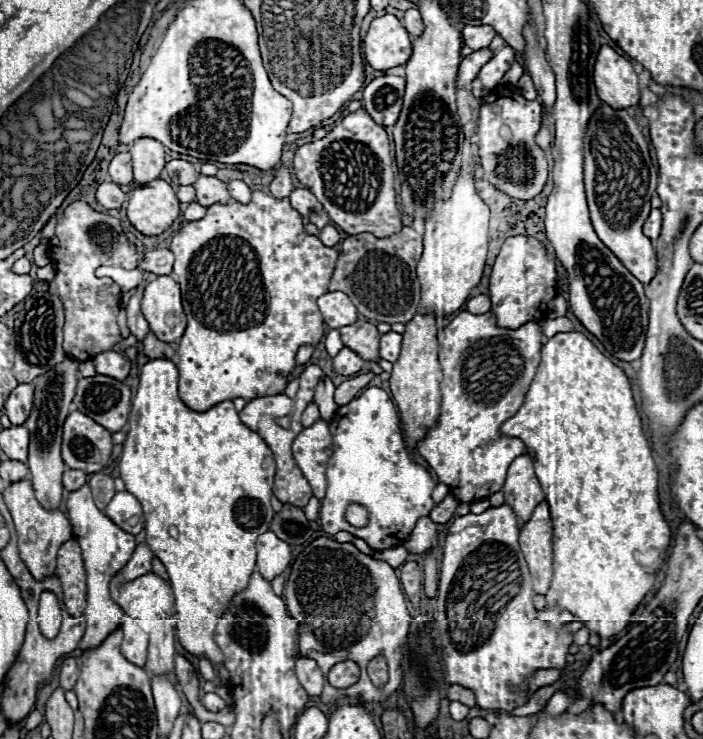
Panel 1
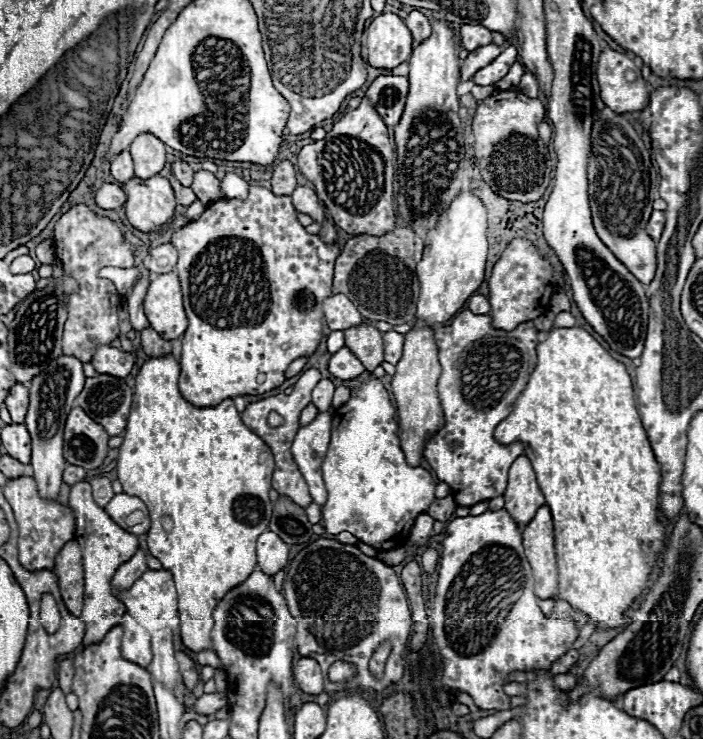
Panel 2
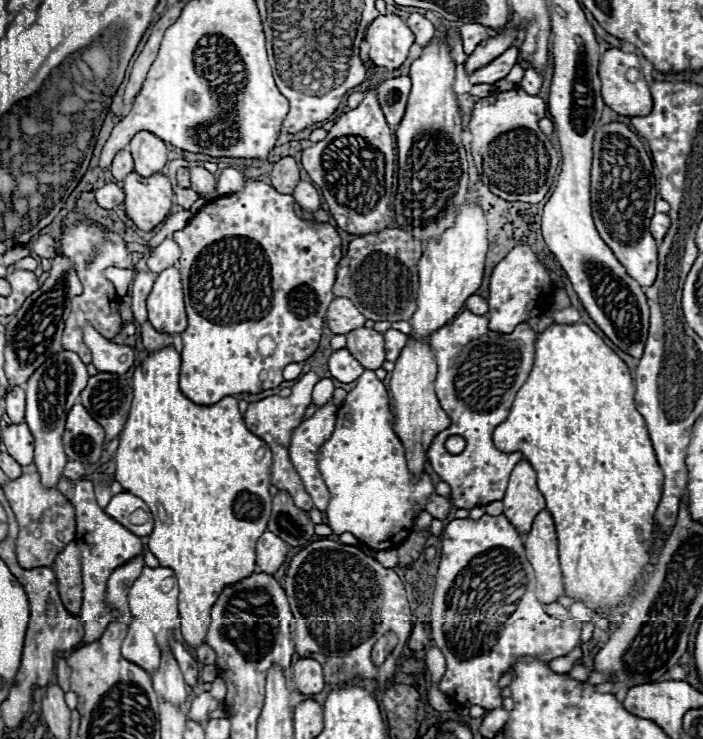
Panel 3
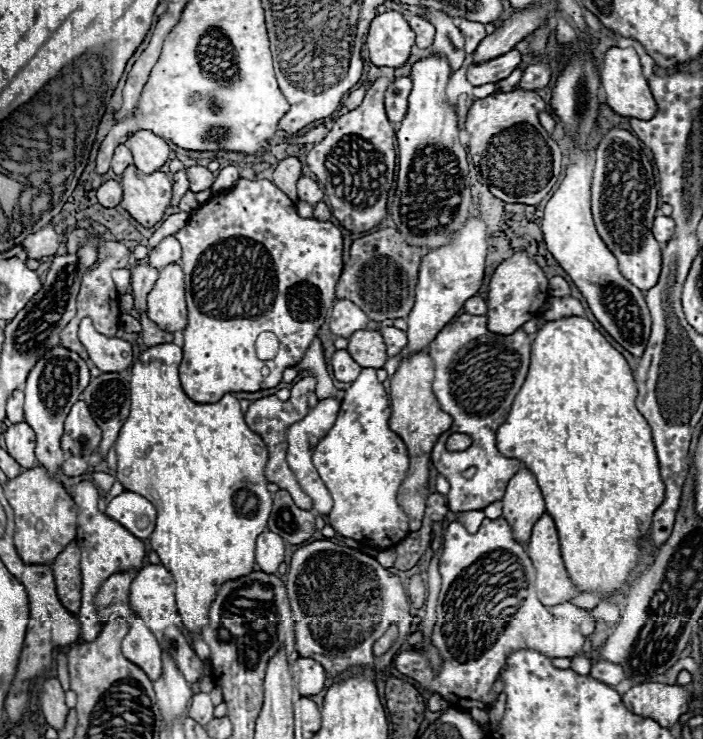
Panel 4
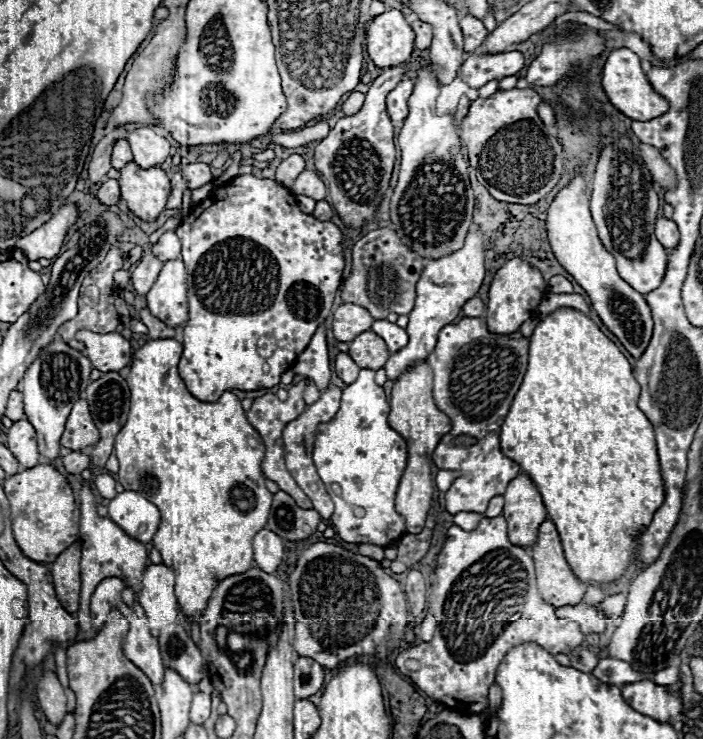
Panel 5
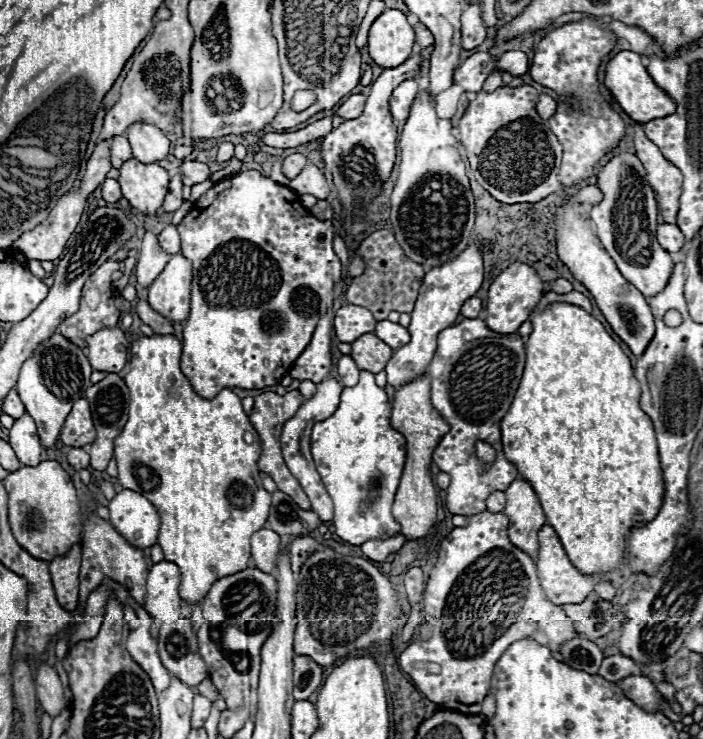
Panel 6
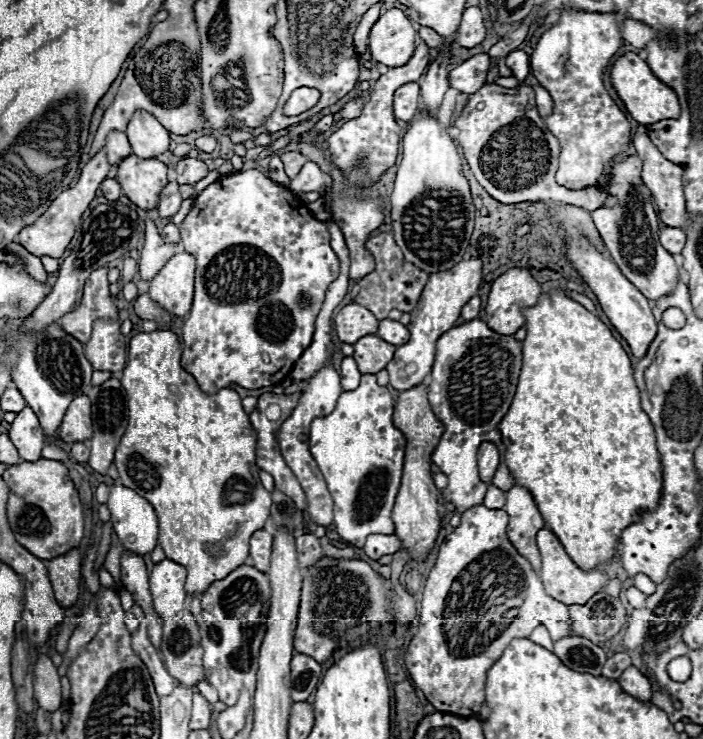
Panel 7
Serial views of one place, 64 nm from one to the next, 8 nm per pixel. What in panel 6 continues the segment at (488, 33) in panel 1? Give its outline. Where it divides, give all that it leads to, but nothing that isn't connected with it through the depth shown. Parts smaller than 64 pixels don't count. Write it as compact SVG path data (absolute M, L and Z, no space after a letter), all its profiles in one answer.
M468 6L462 14L462 46L466 50L474 50L484 40L486 40L486 28L480 18L480 8Z

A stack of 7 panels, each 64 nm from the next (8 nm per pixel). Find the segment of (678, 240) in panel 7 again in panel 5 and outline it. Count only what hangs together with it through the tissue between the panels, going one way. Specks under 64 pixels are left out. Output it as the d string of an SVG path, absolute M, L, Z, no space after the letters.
M658 218L658 220L656 220L656 224L654 224L654 234L656 234L656 238L660 240L660 244L662 244L666 250L674 248L674 246L678 244L678 240L680 240L680 234L678 234L676 224L674 224L672 220L668 220L668 218Z

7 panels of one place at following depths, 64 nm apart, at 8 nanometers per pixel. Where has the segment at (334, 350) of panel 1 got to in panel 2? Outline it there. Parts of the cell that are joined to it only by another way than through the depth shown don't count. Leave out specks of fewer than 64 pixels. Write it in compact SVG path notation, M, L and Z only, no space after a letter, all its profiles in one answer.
M334 330L328 334L328 340L326 340L326 346L328 346L328 352L334 354L338 352L340 348L344 348L344 332L342 330Z

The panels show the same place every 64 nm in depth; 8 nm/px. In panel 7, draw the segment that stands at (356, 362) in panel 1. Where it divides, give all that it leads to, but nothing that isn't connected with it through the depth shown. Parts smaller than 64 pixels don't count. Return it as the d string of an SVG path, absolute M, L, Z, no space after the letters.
M346 356L344 360L342 360L342 364L340 364L340 378L342 378L342 388L344 390L354 390L356 386L358 386L358 382L360 382L360 372L358 372L358 368L356 368L356 362L350 358L350 356Z

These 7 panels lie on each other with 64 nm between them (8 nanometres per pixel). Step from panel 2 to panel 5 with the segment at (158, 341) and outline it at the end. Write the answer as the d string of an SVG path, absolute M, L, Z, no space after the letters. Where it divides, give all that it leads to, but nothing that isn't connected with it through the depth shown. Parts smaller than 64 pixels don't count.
M148 308L140 310L140 320L146 324L148 328L148 340L164 340L164 338L174 338L174 328L168 328L166 324L162 324L158 318L154 318Z

